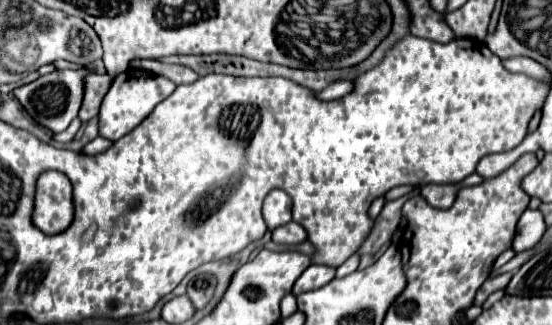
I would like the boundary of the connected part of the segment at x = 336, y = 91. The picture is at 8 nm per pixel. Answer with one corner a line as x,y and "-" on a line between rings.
339,80
339,82
333,82
331,86
327,86
327,90
321,90
317,94
319,100
327,102
327,100
337,100
341,96
345,96
347,92
353,90
353,82
347,82
347,80

